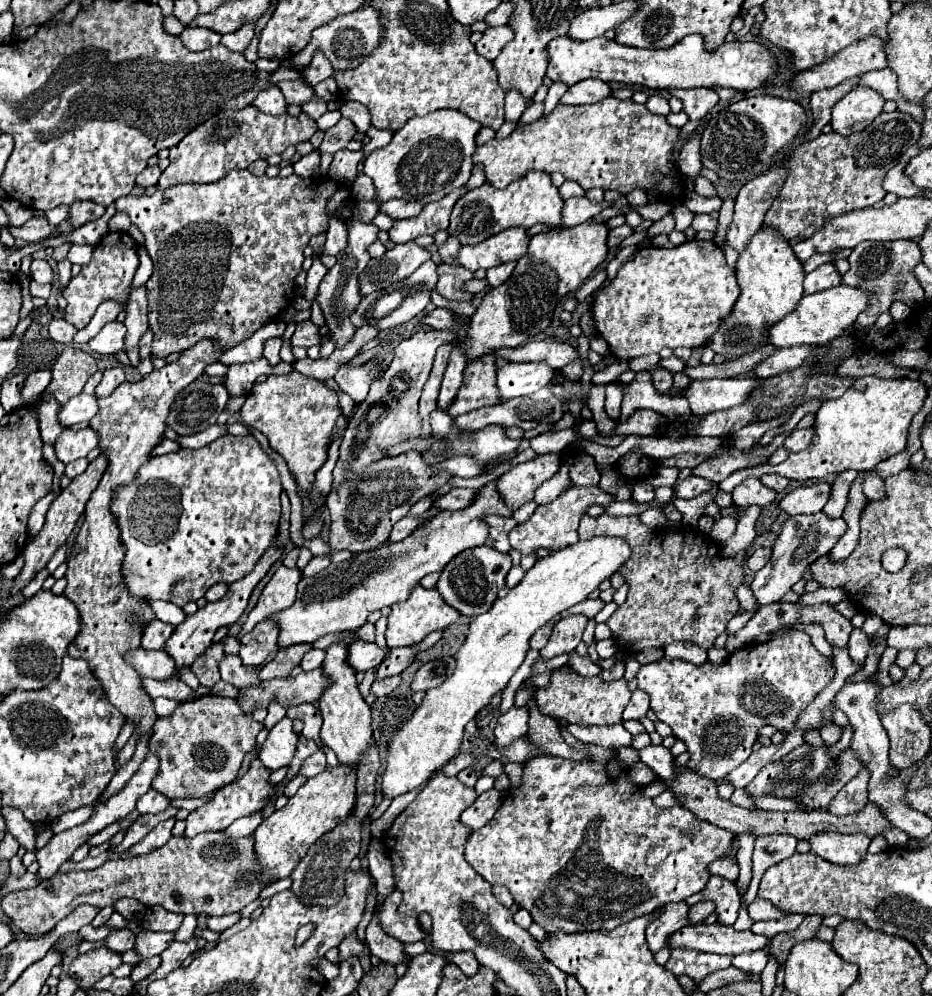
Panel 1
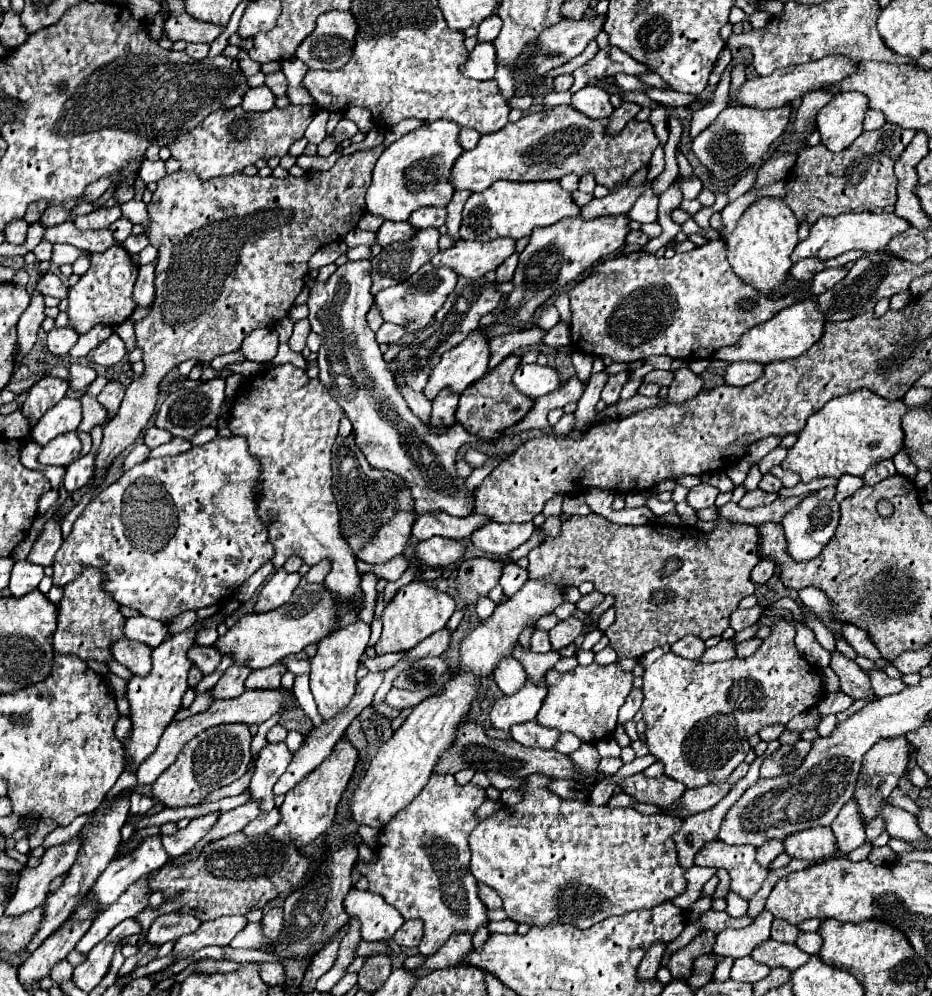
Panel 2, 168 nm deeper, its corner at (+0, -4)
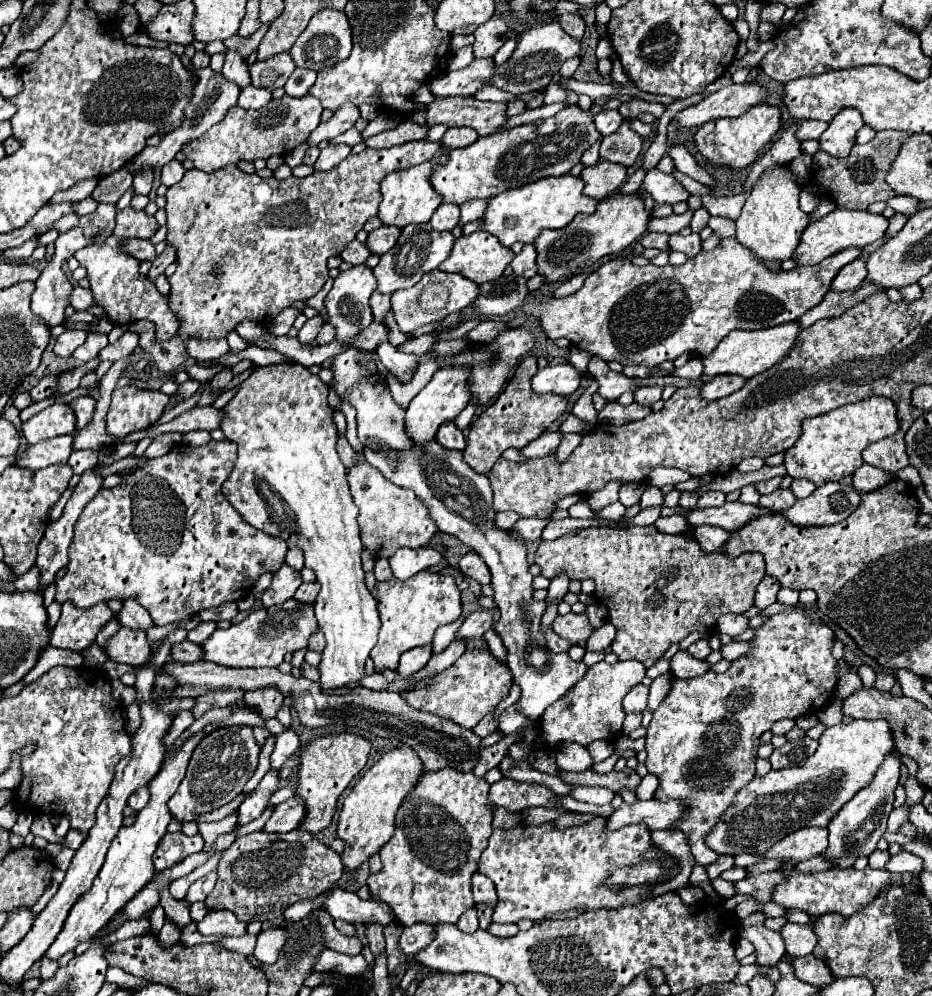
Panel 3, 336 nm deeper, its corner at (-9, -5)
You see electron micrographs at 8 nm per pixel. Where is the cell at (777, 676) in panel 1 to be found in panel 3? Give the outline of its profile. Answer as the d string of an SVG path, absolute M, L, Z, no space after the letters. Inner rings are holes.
M801 610L779 612L775 616L769 616L769 620L761 628L757 628L755 638L751 640L751 648L741 658L737 658L727 672L707 672L697 678L671 678L671 690L653 712L651 726L647 728L645 766L659 778L659 800L681 798L689 802L685 820L681 820L675 828L683 830L689 836L691 852L697 864L709 866L719 856L723 856L711 850L705 844L705 838L715 828L717 818L721 818L723 812L733 804L737 792L755 776L759 736L771 730L773 722L781 718L797 718L801 714L817 712L823 702L833 696L837 682L835 658L831 656L833 638L835 636L829 626L809 622Z

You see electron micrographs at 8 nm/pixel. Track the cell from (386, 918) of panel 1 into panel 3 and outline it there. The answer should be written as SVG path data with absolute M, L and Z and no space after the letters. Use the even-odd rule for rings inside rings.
M335 888L329 898L323 902L323 908L335 918L345 922L361 922L361 924L381 924L387 926L395 922L393 910L387 906L387 902L381 900L361 900L355 892Z

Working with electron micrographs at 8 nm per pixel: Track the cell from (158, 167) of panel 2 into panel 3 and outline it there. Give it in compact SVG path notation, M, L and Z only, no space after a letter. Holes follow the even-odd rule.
M173 160L173 162L163 166L163 170L161 170L161 182L165 186L173 186L173 184L177 184L183 178L183 174L185 174L185 168L181 166L181 162Z

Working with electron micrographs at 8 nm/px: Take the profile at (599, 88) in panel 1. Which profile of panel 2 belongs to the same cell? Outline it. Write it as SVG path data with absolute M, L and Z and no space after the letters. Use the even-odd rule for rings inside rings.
M584 87L572 95L572 107L592 119L602 119L602 117L610 117L614 111L608 99L610 95L604 89Z

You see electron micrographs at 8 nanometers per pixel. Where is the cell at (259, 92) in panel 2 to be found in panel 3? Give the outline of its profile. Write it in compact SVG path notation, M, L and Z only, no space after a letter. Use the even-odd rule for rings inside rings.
M247 86L241 90L239 94L239 106L241 108L251 108L251 110L259 110L263 106L267 106L271 102L271 92L269 90L261 90L261 88L255 88L255 86Z

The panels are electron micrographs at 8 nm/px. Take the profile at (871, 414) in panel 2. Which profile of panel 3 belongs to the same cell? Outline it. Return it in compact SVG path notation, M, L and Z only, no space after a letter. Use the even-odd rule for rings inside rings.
M871 396L861 402L845 404L823 416L807 418L803 422L803 434L793 448L785 454L785 468L791 478L807 478L815 486L823 486L829 480L841 480L851 476L861 464L861 452L877 440L889 438L901 430L897 420L897 408L893 400L885 396Z

